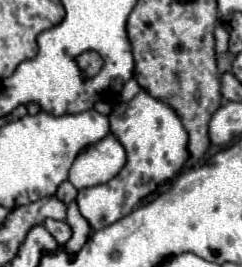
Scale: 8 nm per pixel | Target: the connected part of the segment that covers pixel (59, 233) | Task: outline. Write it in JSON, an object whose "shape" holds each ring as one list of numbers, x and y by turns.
{"shape":[[46,220,44,222,44,228,56,238,58,244,66,244,68,238,70,238,70,226,66,222,58,222,58,220]]}

